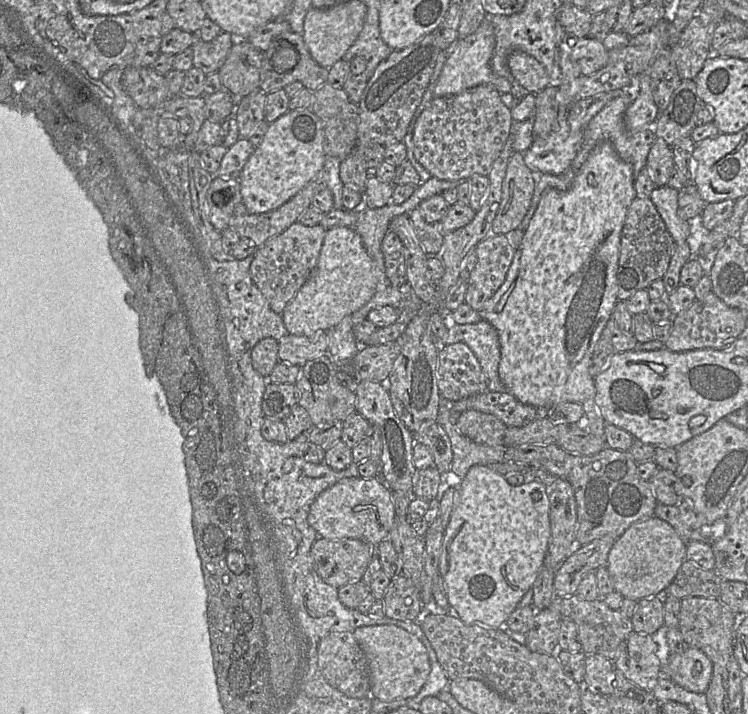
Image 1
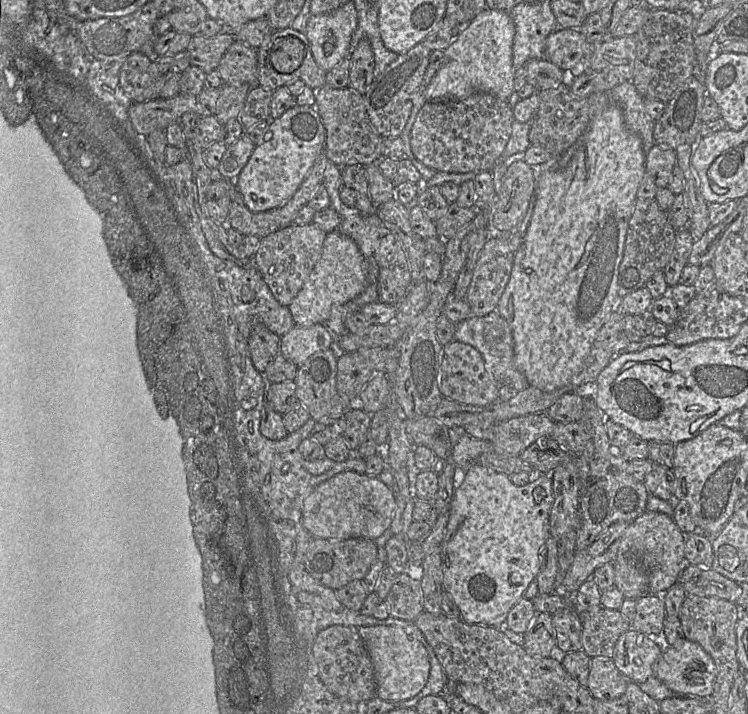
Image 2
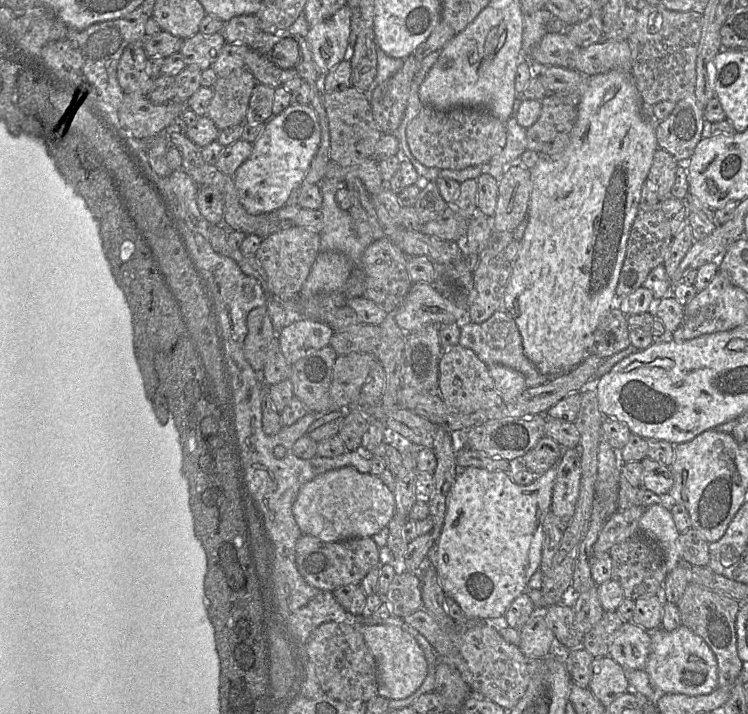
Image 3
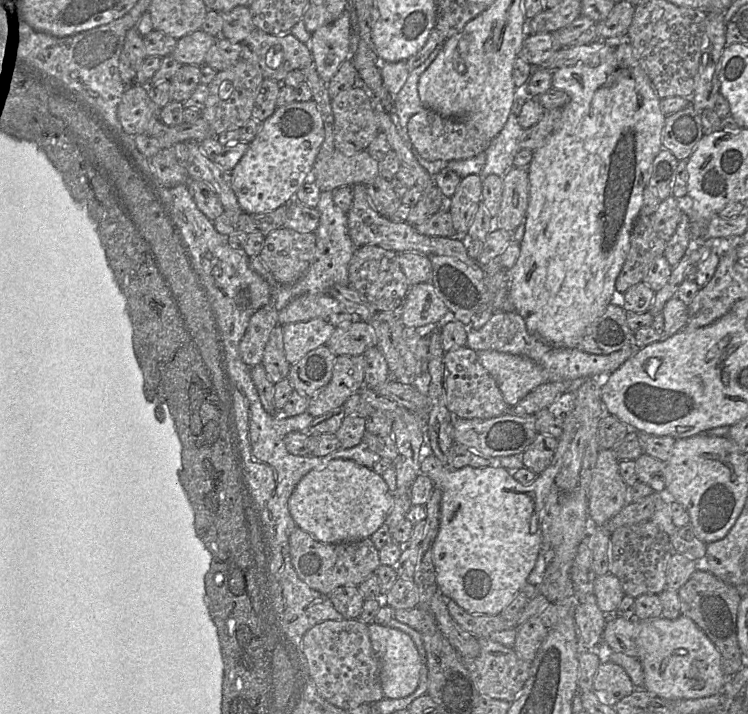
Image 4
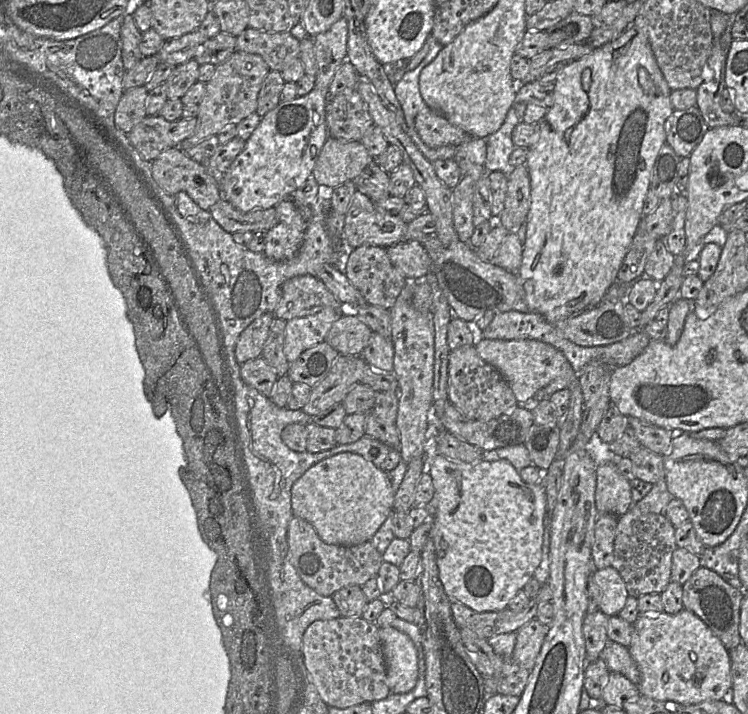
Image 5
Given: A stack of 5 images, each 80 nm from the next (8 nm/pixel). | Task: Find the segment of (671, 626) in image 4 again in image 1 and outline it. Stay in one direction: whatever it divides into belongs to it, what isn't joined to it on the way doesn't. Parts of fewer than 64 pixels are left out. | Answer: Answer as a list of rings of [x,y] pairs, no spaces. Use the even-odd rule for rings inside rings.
[[[687,647],[681,654],[669,654],[662,667],[662,676],[694,693],[706,693],[713,667],[708,656],[701,650]]]

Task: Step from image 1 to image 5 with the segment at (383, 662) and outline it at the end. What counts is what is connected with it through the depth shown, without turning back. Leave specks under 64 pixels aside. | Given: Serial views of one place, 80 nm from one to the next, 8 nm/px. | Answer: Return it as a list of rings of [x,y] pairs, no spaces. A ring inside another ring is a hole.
[[[393,626],[379,628],[386,661],[387,685],[393,693],[407,693],[418,680],[418,654],[411,638]]]

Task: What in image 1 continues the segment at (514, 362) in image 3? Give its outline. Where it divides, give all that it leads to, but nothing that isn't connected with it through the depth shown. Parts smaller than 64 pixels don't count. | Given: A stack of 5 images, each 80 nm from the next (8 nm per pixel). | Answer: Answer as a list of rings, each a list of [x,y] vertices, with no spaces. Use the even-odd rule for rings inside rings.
[[[485,320],[473,324],[451,323],[448,334],[441,340],[444,345],[465,343],[478,359],[486,378],[486,389],[508,392],[499,376],[501,350],[496,329]]]

